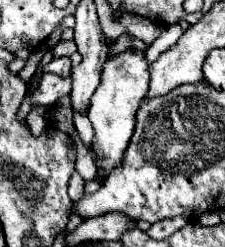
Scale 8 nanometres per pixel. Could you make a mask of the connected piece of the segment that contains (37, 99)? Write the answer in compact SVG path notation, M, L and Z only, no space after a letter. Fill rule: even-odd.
M43 74L41 84L37 86L35 92L29 92L23 100L23 104L19 106L17 112L17 120L25 124L27 114L31 112L31 108L35 106L53 106L61 96L71 92L71 78L61 78L57 74Z

